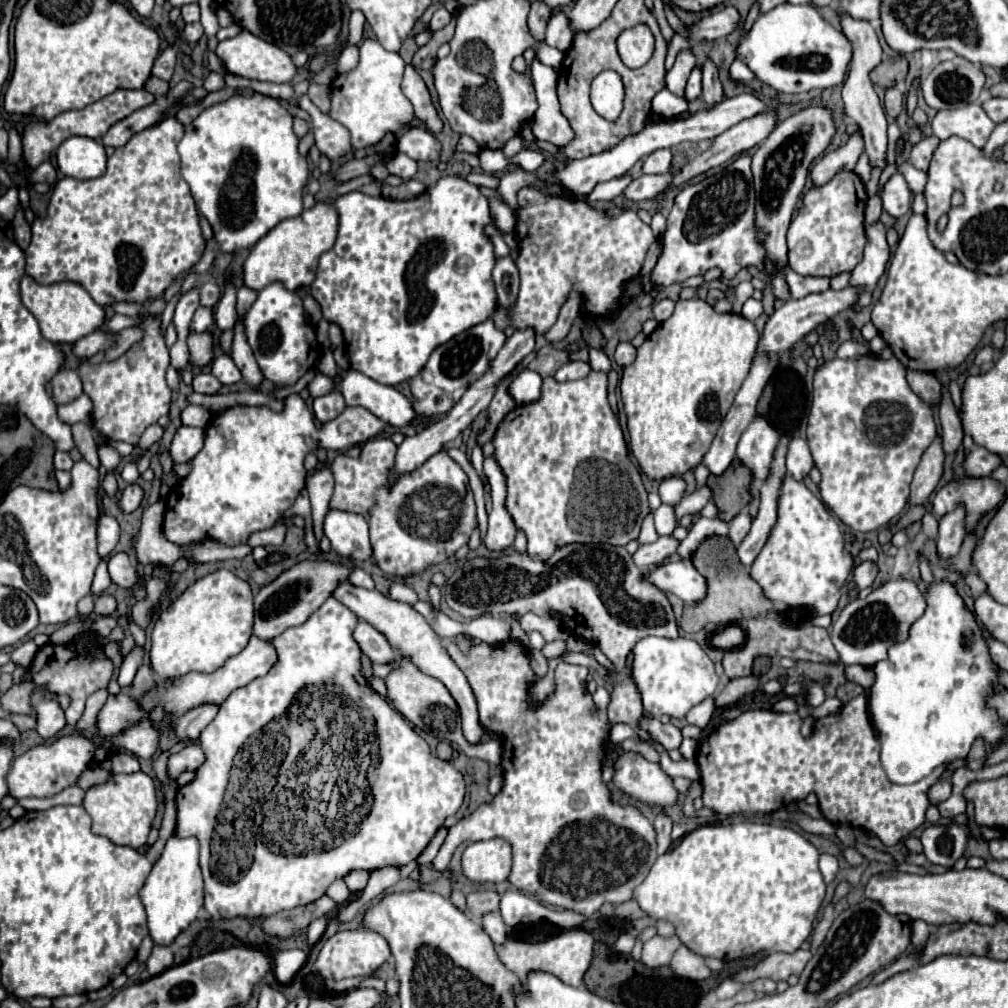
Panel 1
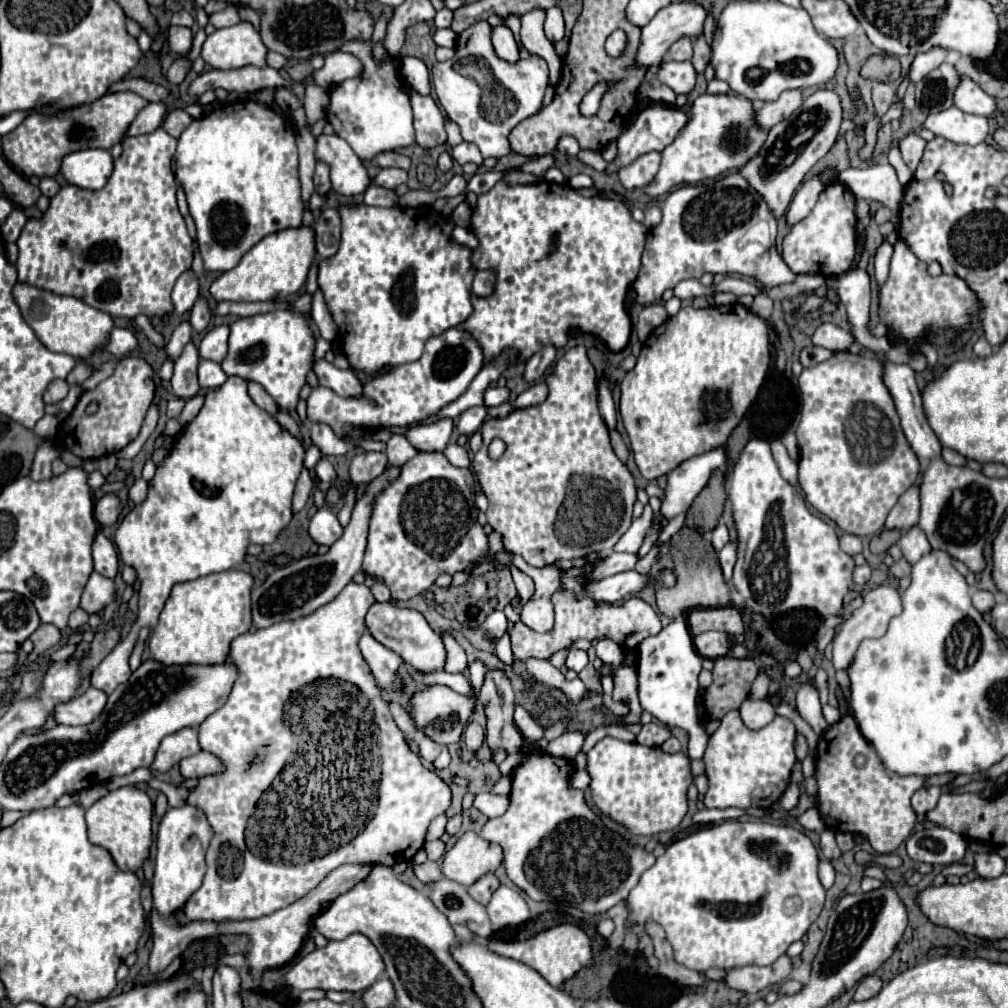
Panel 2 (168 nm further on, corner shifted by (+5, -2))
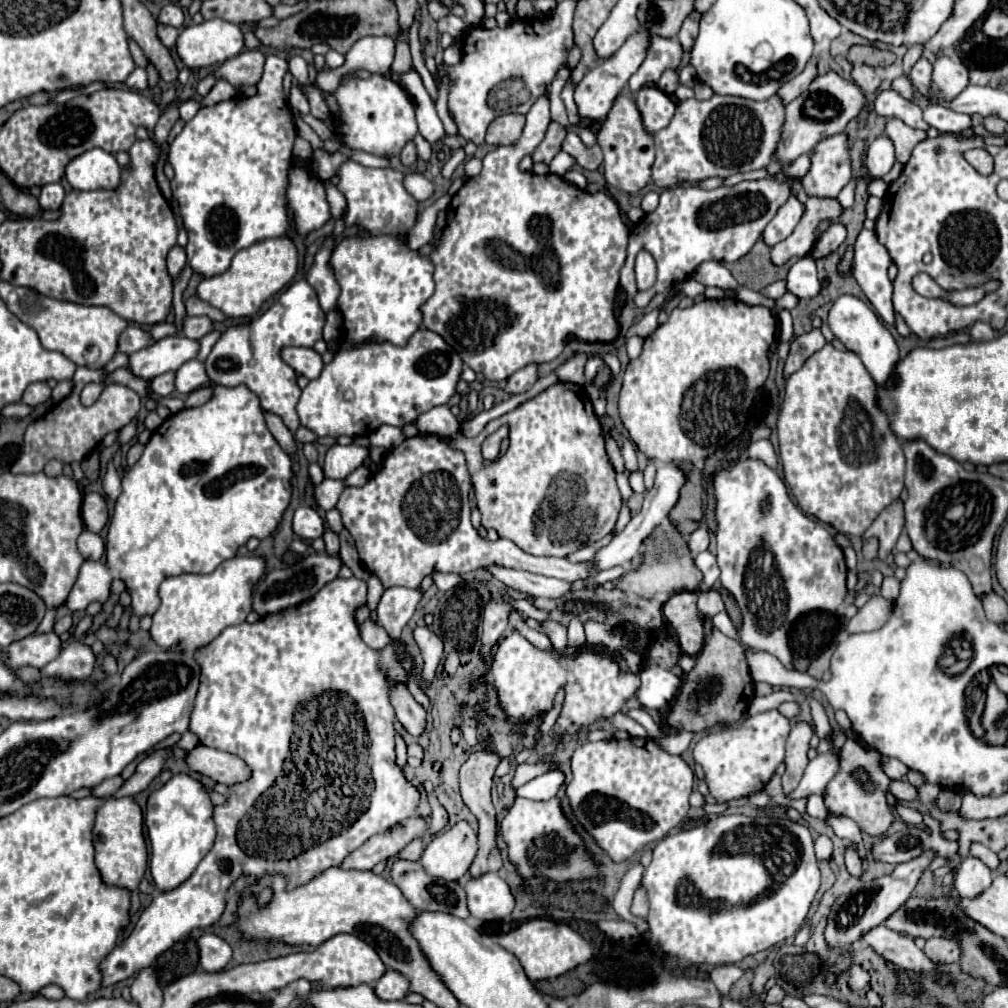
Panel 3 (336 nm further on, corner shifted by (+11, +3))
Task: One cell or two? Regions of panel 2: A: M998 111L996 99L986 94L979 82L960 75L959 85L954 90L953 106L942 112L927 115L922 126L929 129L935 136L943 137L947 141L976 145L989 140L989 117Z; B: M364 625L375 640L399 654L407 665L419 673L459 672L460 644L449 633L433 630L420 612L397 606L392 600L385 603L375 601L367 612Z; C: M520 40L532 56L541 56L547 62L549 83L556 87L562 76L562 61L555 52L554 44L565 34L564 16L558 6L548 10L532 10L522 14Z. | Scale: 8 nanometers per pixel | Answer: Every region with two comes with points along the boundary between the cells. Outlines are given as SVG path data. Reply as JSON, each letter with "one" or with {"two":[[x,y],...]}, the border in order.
{"A":{"two":[[953,106],[969,113],[984,115],[988,118]]},"B":{"two":[[440,633],[445,653],[444,670]]},"C":{"two":[[546,11],[544,13],[543,33],[553,45]]}}

